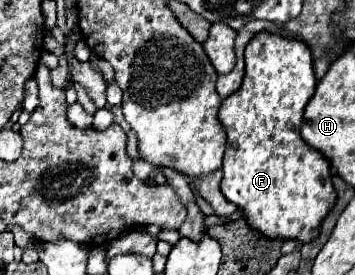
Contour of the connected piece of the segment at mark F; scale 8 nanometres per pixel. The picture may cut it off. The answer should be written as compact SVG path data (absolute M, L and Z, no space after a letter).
M260 31L246 45L244 59L246 73L240 89L228 95L218 109L218 121L226 129L222 193L228 201L238 205L244 211L248 223L266 237L298 239L302 243L308 243L316 237L324 213L328 213L332 201L336 201L336 191L330 181L330 163L324 155L320 155L320 151L312 149L300 137L302 111L314 95L316 87L310 49L298 39Z

